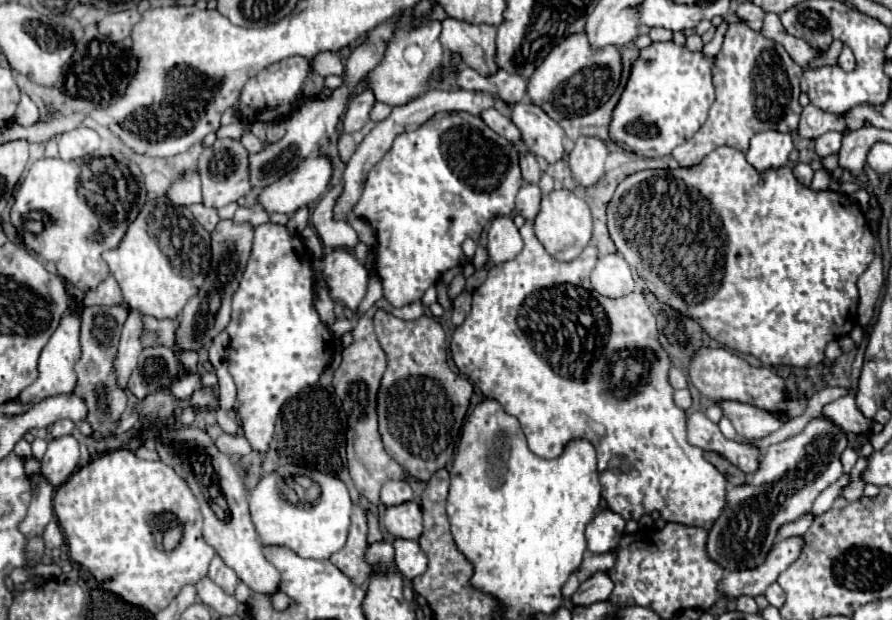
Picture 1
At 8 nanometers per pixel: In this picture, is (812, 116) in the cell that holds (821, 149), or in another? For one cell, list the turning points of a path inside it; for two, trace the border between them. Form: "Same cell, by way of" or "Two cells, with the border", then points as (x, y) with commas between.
Two cells, with the border (814, 139), (821, 136), (821, 134), (826, 134), (830, 131), (837, 131), (843, 135)

